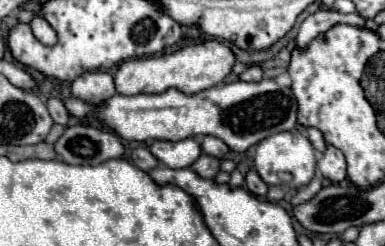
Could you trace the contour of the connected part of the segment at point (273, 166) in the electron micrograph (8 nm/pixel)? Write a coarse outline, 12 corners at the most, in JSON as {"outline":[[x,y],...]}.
{"outline":[[282,131],[258,143],[268,185],[304,187],[316,171],[310,139]]}

